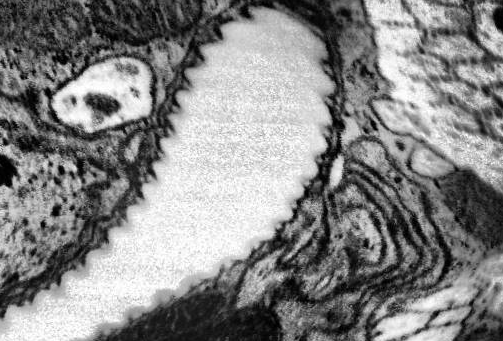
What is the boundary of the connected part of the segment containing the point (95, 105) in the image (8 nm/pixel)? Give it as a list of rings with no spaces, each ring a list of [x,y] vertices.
[[[115,55],[87,65],[77,77],[61,85],[51,95],[51,109],[71,131],[91,137],[151,117],[155,103],[153,85],[155,73],[145,59],[135,55]]]

